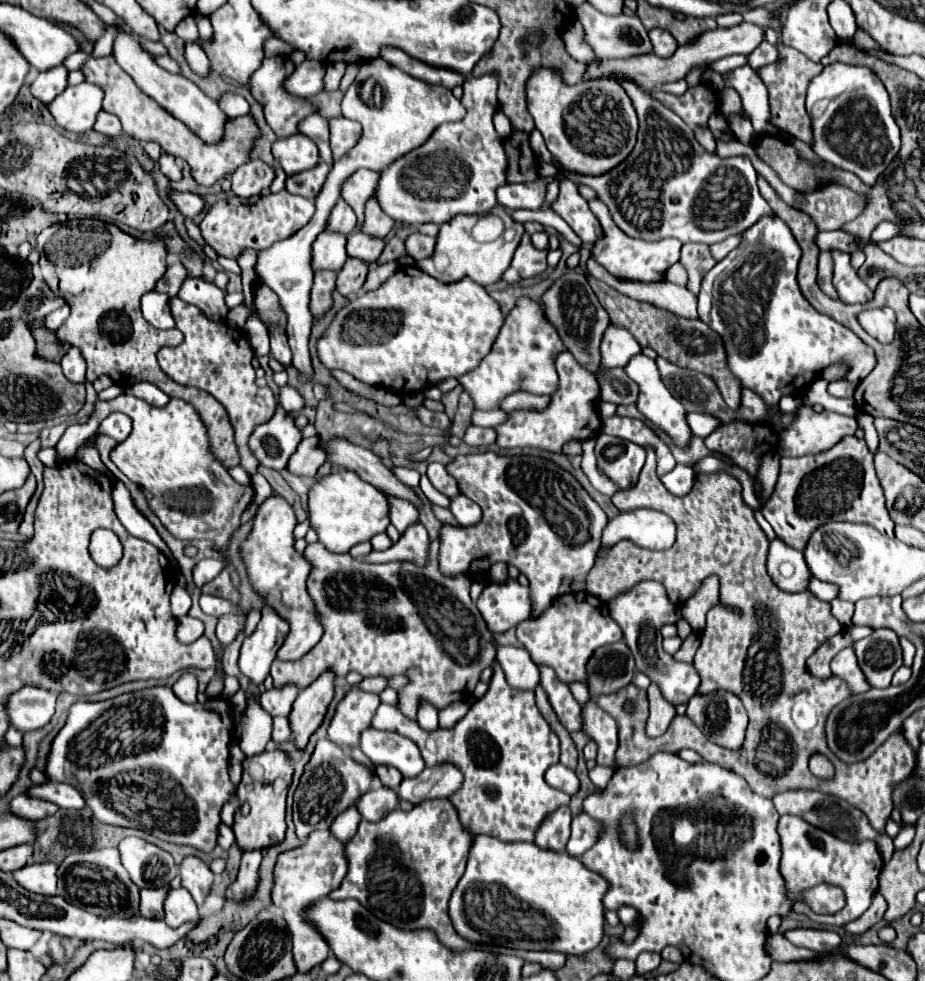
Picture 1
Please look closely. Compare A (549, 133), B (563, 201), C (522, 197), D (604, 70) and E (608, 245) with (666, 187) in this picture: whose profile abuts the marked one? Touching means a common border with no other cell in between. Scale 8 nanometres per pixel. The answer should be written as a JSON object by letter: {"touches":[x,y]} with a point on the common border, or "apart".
{"A":{"touches":[572,170]},"B":{"touches":[558,189]},"C":{"touches":[545,194]},"D":{"touches":[636,84]},"E":{"touches":[628,234]}}

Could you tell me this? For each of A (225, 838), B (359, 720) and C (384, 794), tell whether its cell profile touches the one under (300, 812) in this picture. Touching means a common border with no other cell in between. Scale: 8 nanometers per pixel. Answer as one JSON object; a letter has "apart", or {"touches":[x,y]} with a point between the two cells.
{"A":"apart","B":{"touches":[336,744]},"C":{"touches":[369,789]}}

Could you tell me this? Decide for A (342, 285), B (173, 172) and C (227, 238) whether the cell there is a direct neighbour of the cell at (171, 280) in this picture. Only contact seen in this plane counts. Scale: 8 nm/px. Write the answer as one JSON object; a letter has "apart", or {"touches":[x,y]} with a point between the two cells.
{"A":"apart","B":"apart","C":"apart"}

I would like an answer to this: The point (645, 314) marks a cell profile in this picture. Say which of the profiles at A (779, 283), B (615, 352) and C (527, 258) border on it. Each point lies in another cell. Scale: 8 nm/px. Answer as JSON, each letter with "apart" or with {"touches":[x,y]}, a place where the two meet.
{"A":{"touches":[724,350]},"B":{"touches":[629,332]},"C":"apart"}

